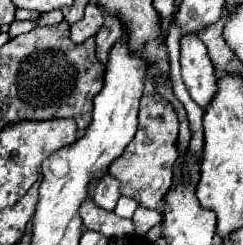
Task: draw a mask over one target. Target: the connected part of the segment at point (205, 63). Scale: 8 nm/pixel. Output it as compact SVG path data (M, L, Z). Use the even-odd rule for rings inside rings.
M197 35L181 39L181 73L191 99L205 109L217 93L217 77L207 49Z

